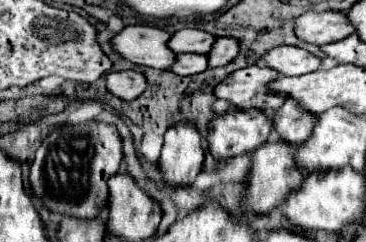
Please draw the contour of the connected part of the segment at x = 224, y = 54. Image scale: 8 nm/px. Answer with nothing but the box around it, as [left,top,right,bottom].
[208,37,238,67]

